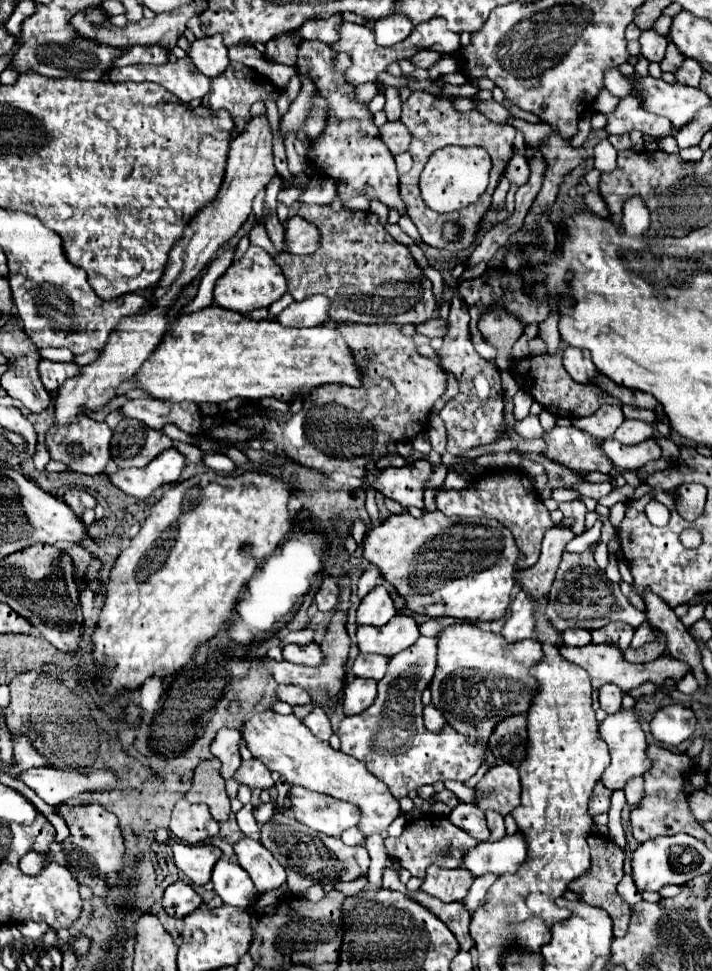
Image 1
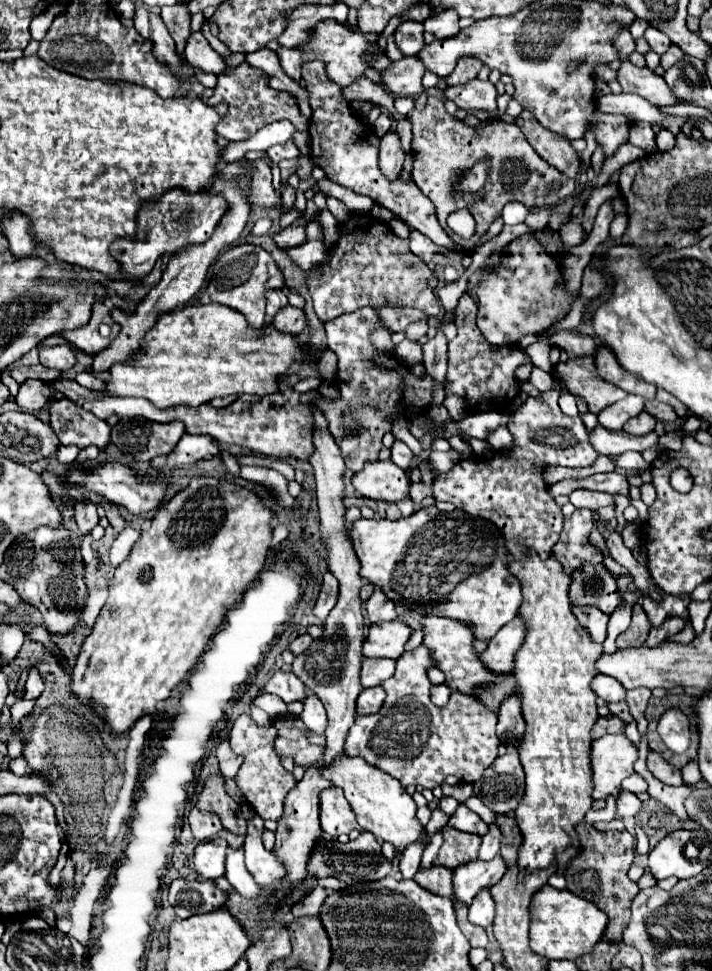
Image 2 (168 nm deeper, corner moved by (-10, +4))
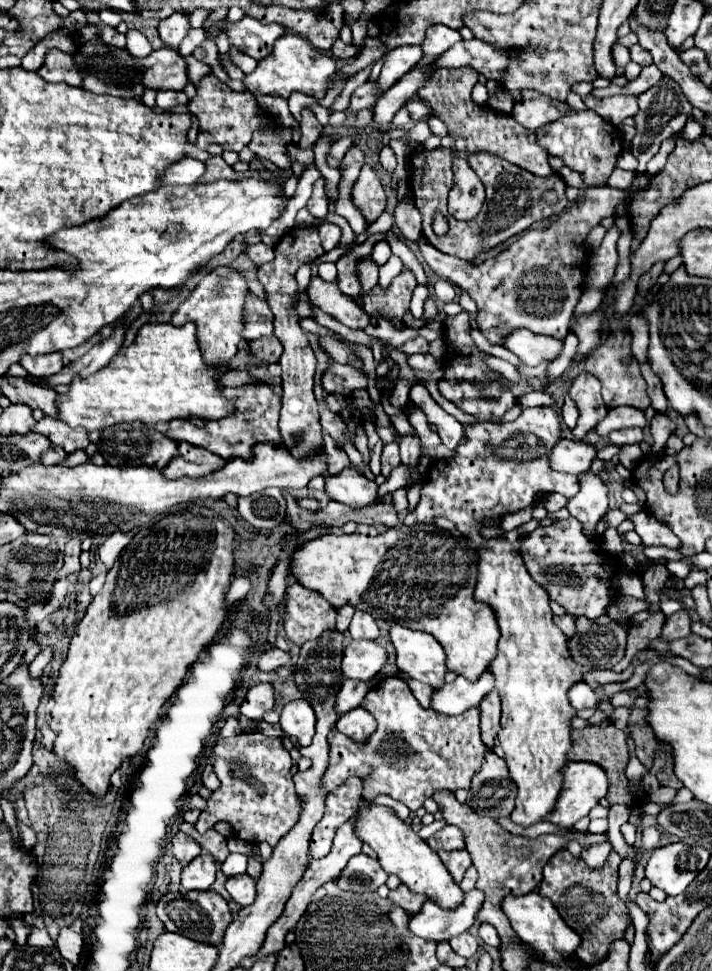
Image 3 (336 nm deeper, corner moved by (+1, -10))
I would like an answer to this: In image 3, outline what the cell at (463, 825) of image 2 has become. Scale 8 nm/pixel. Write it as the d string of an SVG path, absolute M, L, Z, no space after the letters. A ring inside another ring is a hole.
M445 825L441 831L437 831L433 837L427 839L427 845L433 851L455 851L455 849L465 849L465 841L463 841L463 833L453 827L453 825Z

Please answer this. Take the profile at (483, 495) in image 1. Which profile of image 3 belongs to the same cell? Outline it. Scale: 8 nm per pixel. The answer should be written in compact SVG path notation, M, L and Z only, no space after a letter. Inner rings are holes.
M551 407L523 409L523 413L515 421L505 421L505 423L477 421L477 423L465 423L463 427L465 427L465 439L455 449L455 453L451 457L431 463L431 467L427 469L425 483L421 487L421 499L419 505L415 507L417 523L433 523L433 519L445 517L453 521L457 525L457 531L477 547L485 543L485 539L479 535L479 529L483 527L481 521L485 517L501 519L509 513L533 505L535 499L547 493L561 493L567 499L571 499L579 491L579 481L575 475L557 473L549 469L551 449L561 437L559 415Z

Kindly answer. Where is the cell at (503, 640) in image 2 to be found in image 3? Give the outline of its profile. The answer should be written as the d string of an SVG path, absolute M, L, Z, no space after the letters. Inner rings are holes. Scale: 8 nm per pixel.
M485 671L477 681L457 677L453 683L445 683L439 691L433 691L431 709L441 715L459 715L469 707L479 707L481 699L495 687L495 679Z

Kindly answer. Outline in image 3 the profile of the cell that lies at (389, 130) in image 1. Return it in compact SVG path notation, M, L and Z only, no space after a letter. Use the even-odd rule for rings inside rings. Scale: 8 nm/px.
M363 165L361 175L353 185L351 197L353 197L353 205L363 213L365 221L375 223L387 203L385 189L381 187L381 183L377 179L375 169L371 169L369 165Z

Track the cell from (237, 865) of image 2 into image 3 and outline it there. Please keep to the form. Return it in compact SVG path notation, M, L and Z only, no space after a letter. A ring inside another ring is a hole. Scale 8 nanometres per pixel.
M231 853L225 863L221 865L221 871L225 877L233 877L239 873L245 873L247 869L247 855L239 855L239 853Z

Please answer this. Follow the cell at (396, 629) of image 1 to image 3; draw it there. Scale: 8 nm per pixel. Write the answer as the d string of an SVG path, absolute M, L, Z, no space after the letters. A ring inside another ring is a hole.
M351 641L343 653L343 663L341 663L341 673L347 679L355 681L369 681L375 677L381 667L387 663L387 653L381 645L375 641Z

